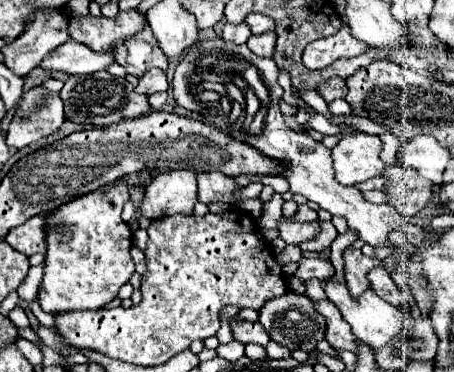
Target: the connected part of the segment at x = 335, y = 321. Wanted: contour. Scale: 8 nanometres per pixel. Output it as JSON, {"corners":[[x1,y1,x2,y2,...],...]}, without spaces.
{"corners":[[315,301,315,309,327,319,327,341,335,349,347,349,355,353,357,337,351,333,351,327,341,317,339,309,331,301]]}

